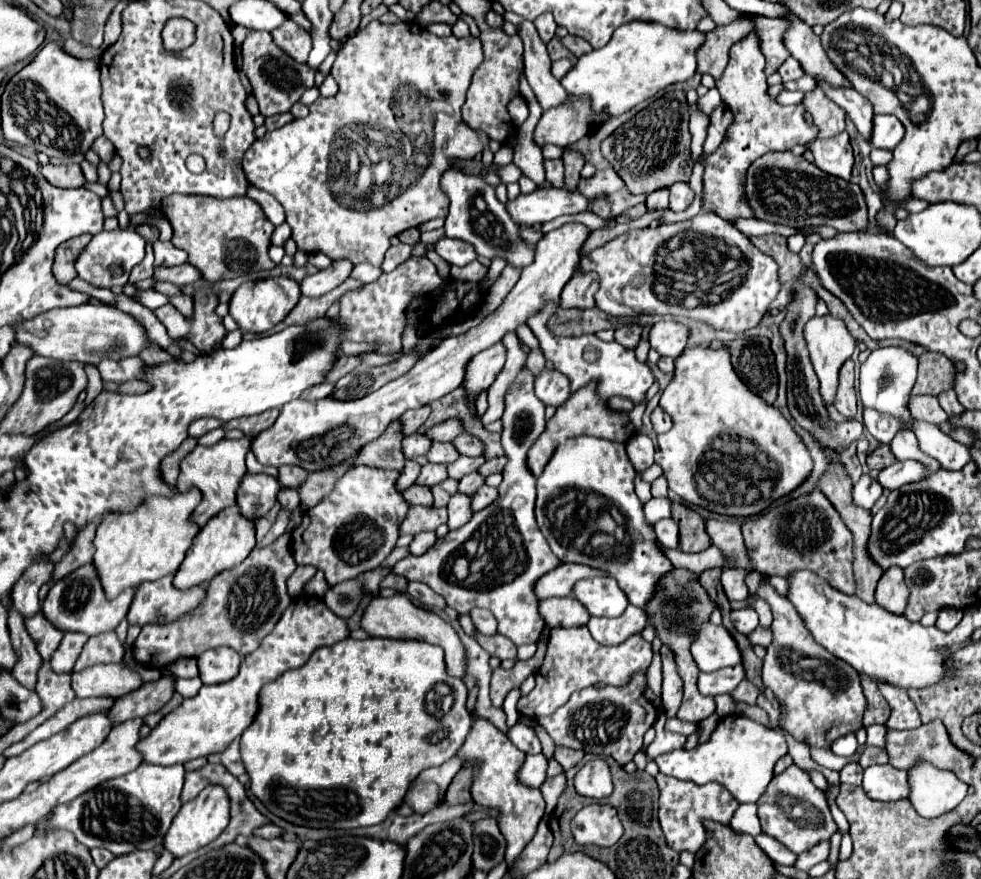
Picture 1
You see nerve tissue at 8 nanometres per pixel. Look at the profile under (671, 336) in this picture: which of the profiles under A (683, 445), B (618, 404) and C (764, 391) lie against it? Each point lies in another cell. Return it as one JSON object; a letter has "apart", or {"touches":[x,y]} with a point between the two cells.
{"A":{"touches":[681,353]},"B":"apart","C":"apart"}

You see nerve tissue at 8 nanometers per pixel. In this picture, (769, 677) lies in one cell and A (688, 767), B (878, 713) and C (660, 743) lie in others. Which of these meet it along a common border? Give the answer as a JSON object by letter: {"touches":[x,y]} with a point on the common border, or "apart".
{"A":{"touches":[782,731]},"B":{"touches":[865,700]},"C":"apart"}

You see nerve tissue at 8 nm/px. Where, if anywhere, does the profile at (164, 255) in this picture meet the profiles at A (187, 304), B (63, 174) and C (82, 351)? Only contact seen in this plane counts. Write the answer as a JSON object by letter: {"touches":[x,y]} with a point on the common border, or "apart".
{"A":"apart","B":"apart","C":"apart"}

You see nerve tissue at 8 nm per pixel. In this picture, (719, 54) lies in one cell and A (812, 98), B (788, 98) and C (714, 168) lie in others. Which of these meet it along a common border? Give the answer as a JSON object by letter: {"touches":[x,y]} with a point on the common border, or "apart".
{"A":"apart","B":"apart","C":{"touches":[729,51]}}

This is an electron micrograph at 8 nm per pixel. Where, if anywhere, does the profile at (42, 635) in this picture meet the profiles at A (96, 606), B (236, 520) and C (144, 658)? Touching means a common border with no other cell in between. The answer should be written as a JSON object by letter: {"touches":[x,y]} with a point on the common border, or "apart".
{"A":{"touches":[50,622]},"B":"apart","C":"apart"}

